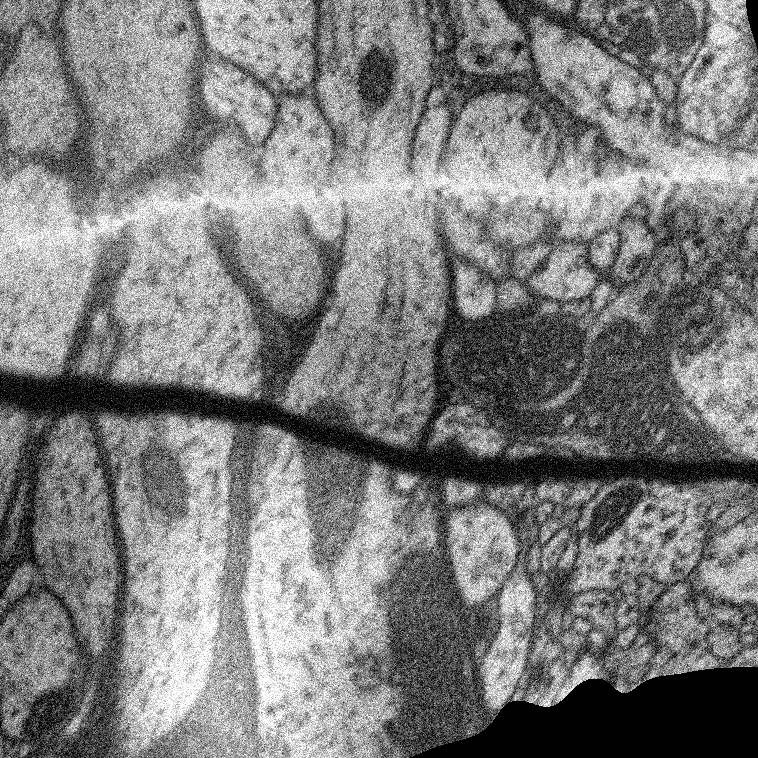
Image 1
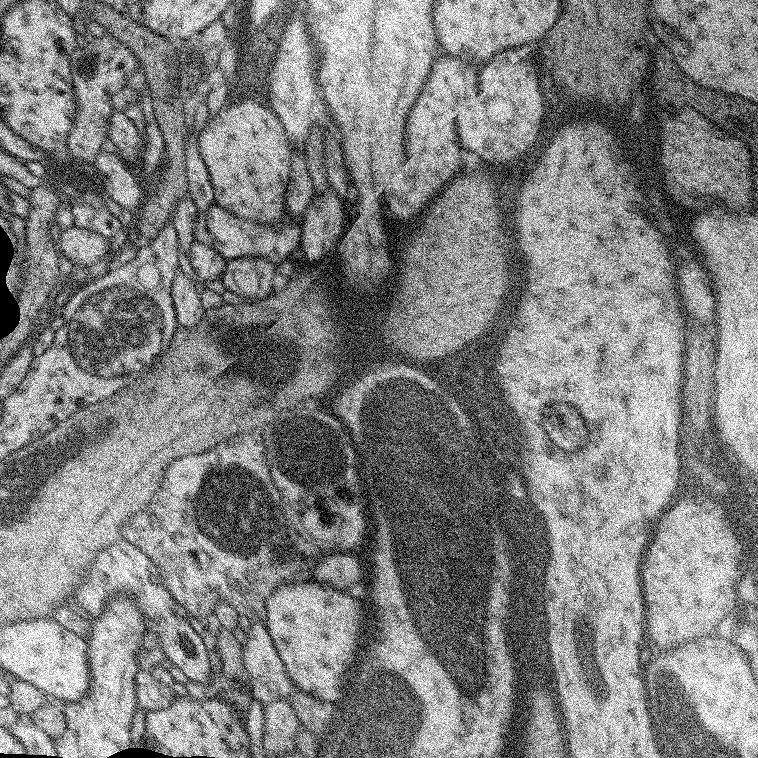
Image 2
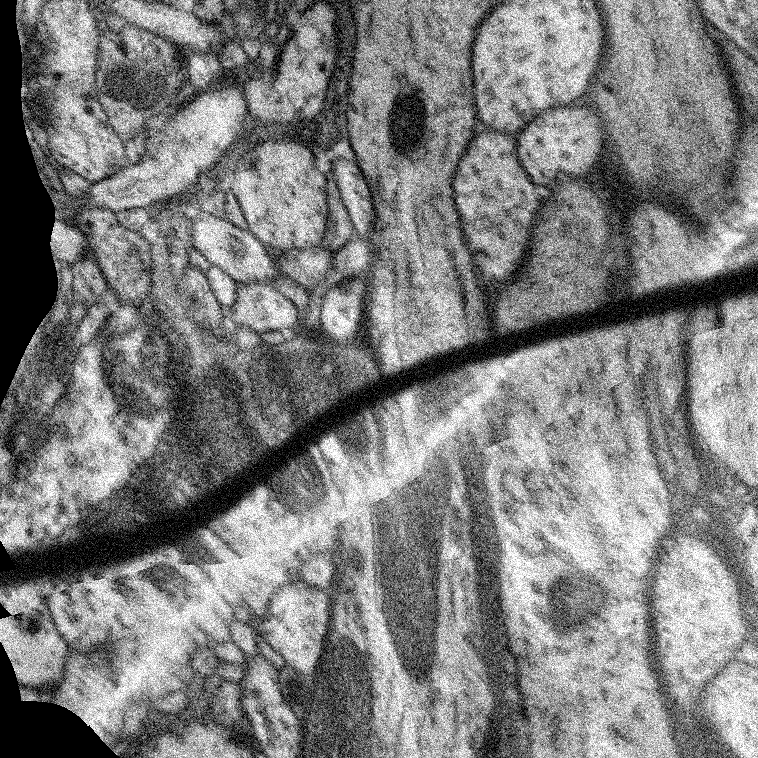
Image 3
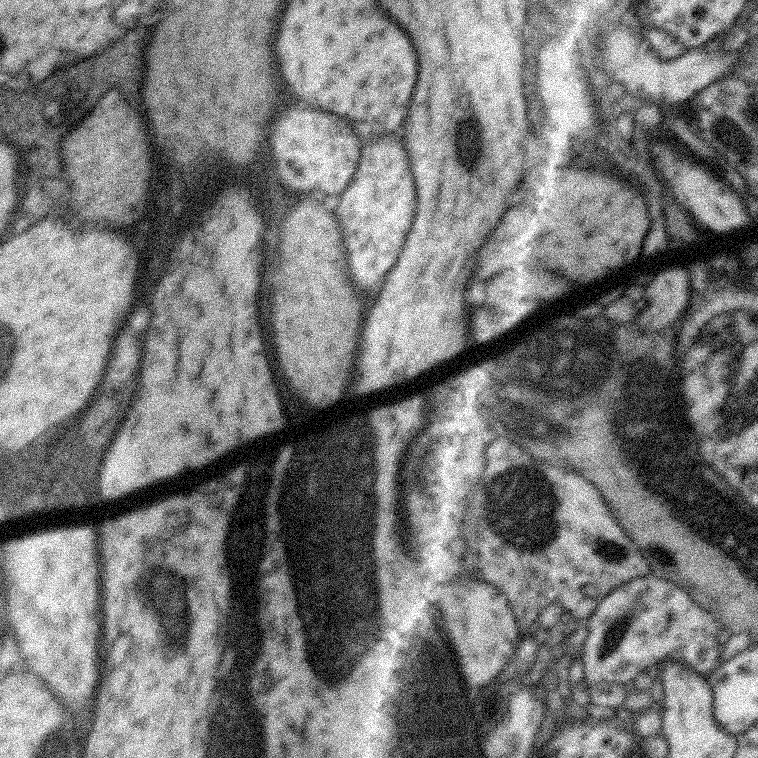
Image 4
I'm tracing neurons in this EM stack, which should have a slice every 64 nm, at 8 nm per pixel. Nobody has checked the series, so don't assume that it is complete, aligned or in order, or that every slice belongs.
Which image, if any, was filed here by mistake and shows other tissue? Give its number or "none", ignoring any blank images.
none

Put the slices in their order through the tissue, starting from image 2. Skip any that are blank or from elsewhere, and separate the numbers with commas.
2, 4, 3, 1

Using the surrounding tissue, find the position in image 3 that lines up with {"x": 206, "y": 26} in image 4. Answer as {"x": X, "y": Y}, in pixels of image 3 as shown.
{"x": 676, "y": 35}

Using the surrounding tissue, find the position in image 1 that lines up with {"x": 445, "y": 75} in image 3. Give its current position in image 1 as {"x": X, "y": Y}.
{"x": 337, "y": 32}

